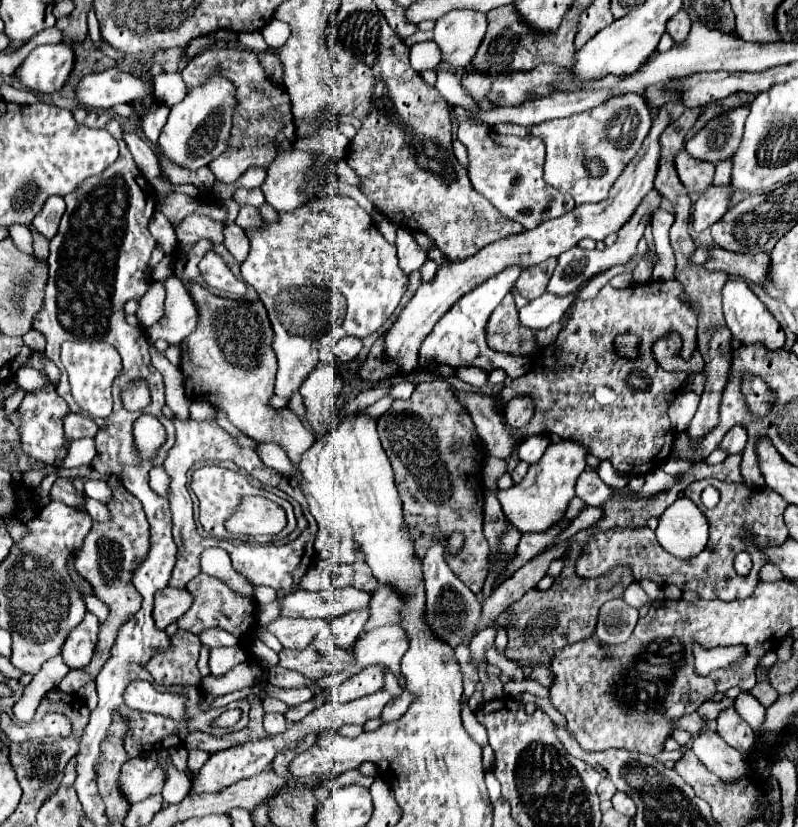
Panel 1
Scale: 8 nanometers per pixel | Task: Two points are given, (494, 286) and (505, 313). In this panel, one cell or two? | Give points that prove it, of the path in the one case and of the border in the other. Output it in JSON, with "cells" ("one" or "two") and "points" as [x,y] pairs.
{"cells":"two","points":[[510,292],[503,297],[501,303],[491,313],[485,327],[487,345],[493,351],[502,353]]}

